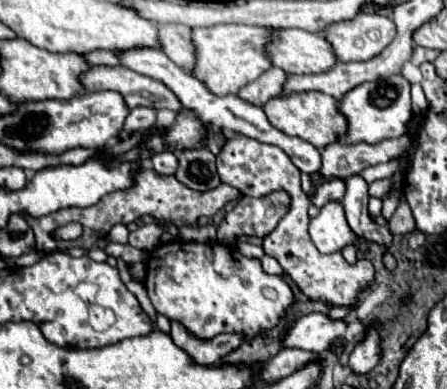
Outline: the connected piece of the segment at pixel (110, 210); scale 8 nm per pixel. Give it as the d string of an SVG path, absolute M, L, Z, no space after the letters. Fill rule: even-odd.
M140 170L136 174L136 186L130 190L122 190L122 192L112 192L106 194L98 204L90 206L90 208L64 208L58 212L52 212L48 216L42 216L38 220L28 218L26 222L30 222L30 228L36 234L36 248L44 250L46 254L54 252L56 248L72 248L72 246L80 246L80 248L90 248L100 236L106 236L110 232L110 228L114 224L130 224L142 216L152 216L156 220L164 220L168 224L174 224L178 228L182 226L196 226L200 216L212 218L220 208L224 208L224 204L228 204L230 200L238 198L238 190L228 186L228 184L220 184L212 190L206 192L198 192L188 188L186 184L178 182L176 176L162 176L154 170ZM68 222L80 222L82 224L82 236L78 240L56 240L52 234L56 228L68 224Z

